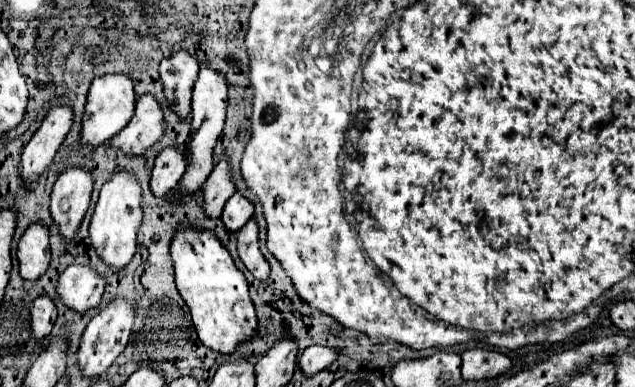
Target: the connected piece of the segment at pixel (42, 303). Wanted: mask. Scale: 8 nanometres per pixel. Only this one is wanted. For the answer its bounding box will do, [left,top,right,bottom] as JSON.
[30,295,56,339]

